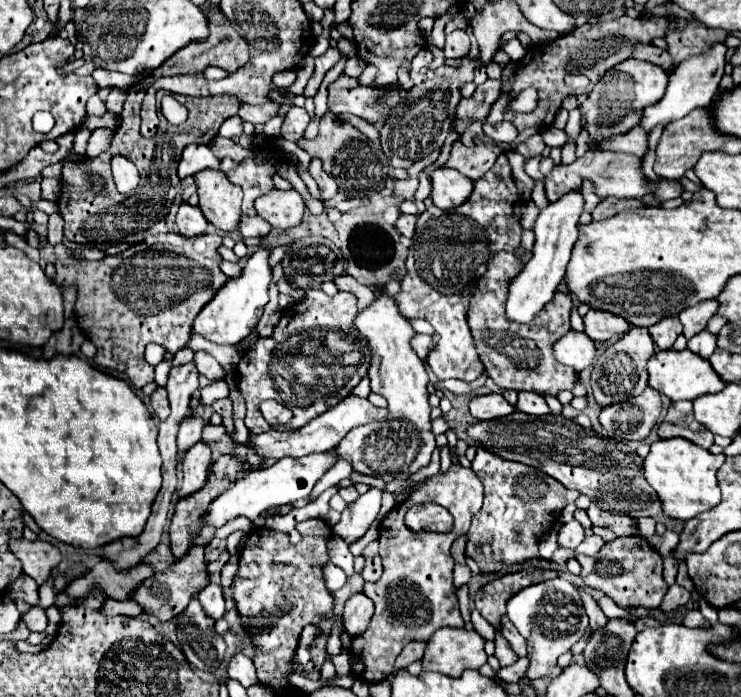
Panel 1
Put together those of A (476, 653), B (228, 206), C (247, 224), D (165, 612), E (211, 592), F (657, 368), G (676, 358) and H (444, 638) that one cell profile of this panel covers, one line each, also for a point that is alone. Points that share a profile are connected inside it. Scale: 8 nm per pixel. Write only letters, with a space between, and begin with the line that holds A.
A H
B
C
D
E
F G

